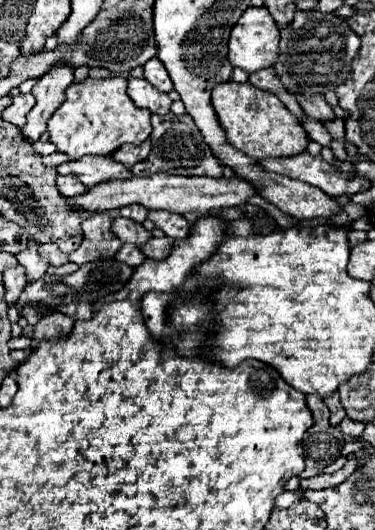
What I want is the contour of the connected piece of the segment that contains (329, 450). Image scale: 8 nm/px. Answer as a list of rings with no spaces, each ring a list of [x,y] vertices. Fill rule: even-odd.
[[[307,395],[306,402],[313,413],[315,425],[305,433],[307,469],[299,475],[301,479],[319,475],[323,467],[333,463],[341,455],[341,447],[345,445],[341,429],[329,425],[329,409],[325,407],[325,403],[313,395]]]

